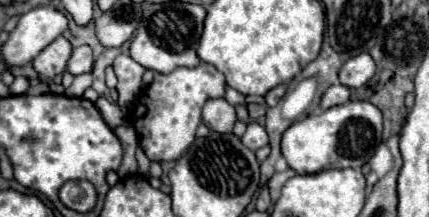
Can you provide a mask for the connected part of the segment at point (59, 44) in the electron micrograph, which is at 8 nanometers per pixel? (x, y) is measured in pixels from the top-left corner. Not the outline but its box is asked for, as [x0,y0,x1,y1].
[33,36,73,80]

